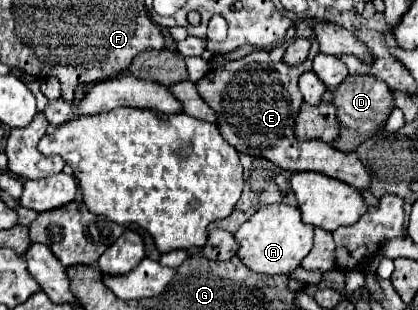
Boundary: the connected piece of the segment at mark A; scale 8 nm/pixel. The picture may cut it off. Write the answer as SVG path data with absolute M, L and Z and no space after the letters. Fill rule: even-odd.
M271 204L263 206L253 214L237 232L235 238L239 242L237 256L241 262L259 274L289 274L301 266L303 258L309 254L313 246L313 226L303 224L299 208L289 204Z

